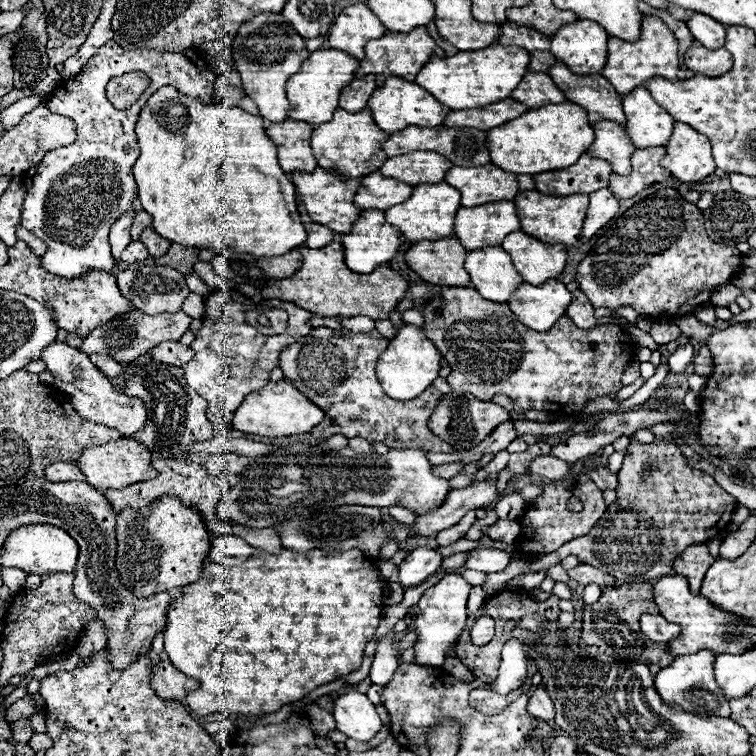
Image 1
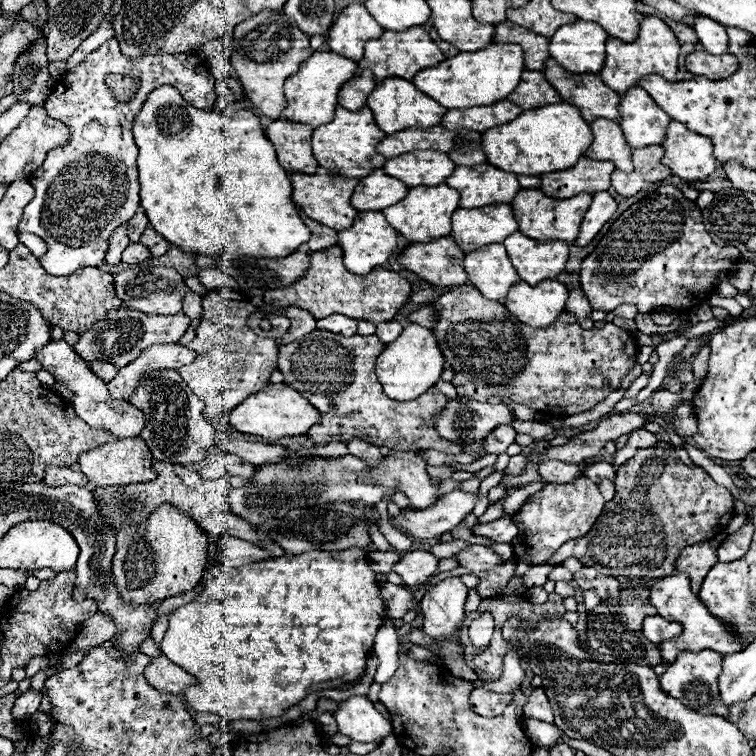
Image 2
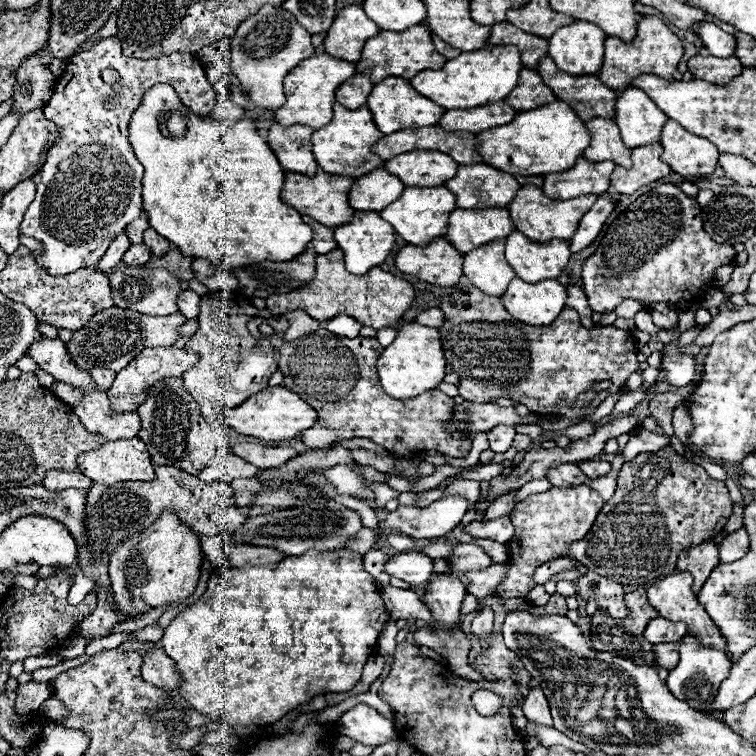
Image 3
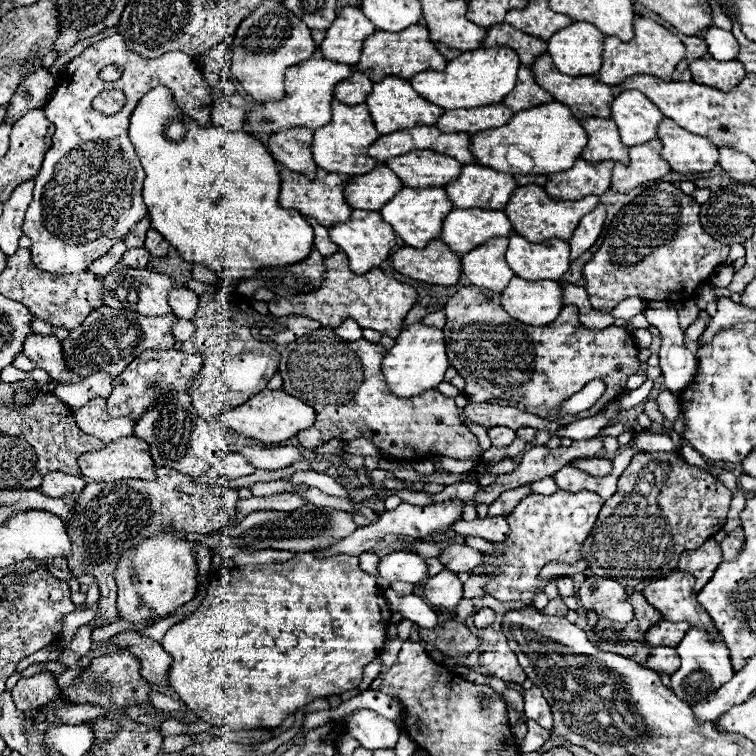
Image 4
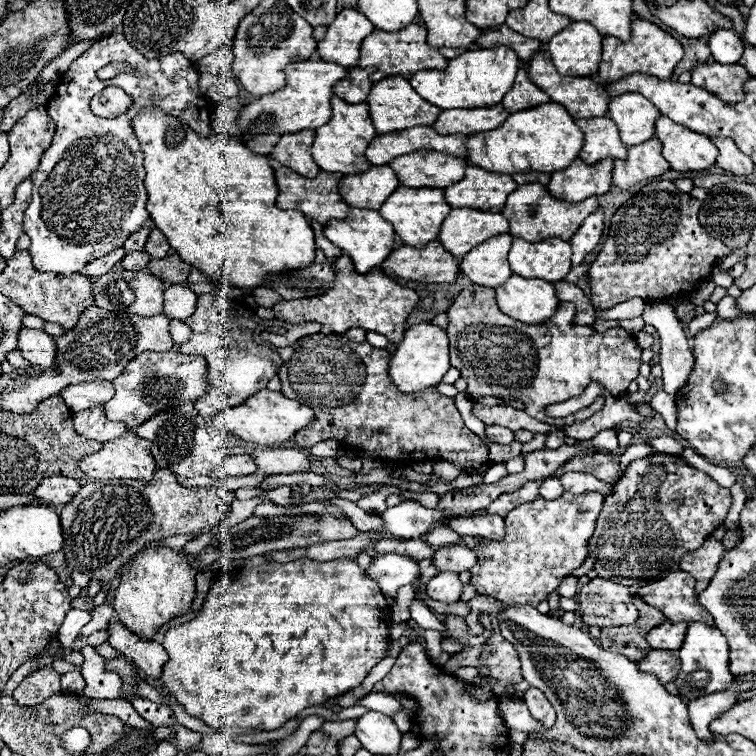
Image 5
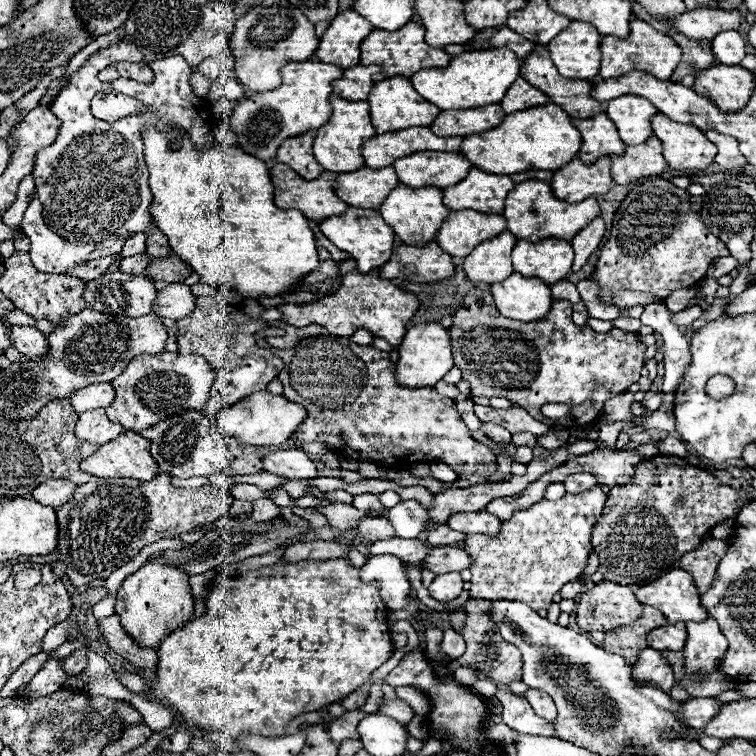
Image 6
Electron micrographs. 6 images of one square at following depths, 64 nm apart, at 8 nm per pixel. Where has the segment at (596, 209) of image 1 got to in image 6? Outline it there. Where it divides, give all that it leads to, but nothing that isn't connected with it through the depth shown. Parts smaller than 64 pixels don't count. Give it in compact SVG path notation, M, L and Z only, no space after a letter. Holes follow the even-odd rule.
M596 218L594 222L590 222L584 230L580 230L574 240L570 242L574 248L574 264L572 264L572 272L582 270L582 266L588 262L588 258L598 250L602 238L604 238L604 220Z

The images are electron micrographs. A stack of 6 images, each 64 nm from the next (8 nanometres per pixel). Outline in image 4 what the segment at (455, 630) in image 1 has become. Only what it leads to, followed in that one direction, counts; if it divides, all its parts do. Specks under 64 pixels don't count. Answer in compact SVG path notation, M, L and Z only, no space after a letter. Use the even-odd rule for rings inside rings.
M450 570L432 576L424 586L424 598L438 610L440 616L454 616L456 604L462 600L462 582Z

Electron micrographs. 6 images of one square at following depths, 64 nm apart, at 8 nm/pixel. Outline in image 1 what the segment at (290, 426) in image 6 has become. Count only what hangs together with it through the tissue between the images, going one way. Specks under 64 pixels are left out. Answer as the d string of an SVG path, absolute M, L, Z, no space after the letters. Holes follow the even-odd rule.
M268 382L264 388L252 392L246 396L246 400L238 406L234 412L231 423L236 430L256 436L268 436L268 438L280 438L280 436L296 436L310 432L316 424L324 420L324 412L316 408L306 396L302 396L290 382Z

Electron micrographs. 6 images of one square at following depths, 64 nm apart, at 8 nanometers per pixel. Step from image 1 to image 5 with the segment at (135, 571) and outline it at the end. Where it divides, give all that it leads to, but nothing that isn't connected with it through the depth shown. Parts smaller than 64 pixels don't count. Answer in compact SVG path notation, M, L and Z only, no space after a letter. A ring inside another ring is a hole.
M154 548L144 556L134 556L132 566L124 570L120 586L114 596L114 610L120 622L144 640L154 640L156 630L166 622L190 612L194 600L194 576L184 552L170 548Z

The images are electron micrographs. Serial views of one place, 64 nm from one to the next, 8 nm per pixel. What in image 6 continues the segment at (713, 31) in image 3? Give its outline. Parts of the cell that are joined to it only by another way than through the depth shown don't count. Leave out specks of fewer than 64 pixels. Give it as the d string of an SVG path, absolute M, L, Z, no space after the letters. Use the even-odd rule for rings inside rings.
M726 30L726 32L720 32L712 40L712 52L720 60L720 64L734 66L734 64L740 64L744 60L746 44L744 44L744 38L740 36L740 32Z

